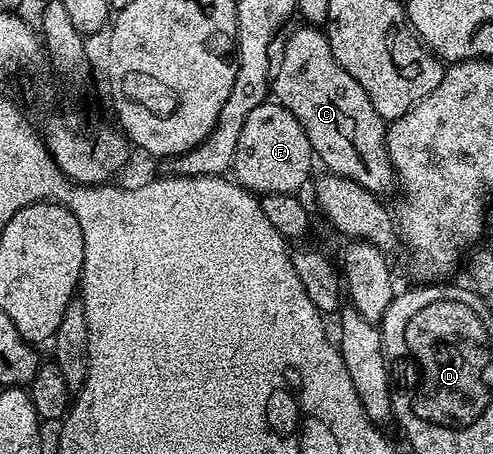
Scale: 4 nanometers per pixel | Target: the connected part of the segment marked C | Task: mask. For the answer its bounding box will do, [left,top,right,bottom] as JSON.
[271,26,395,194]

